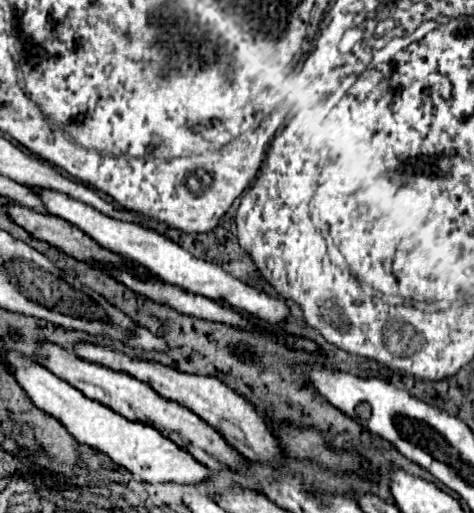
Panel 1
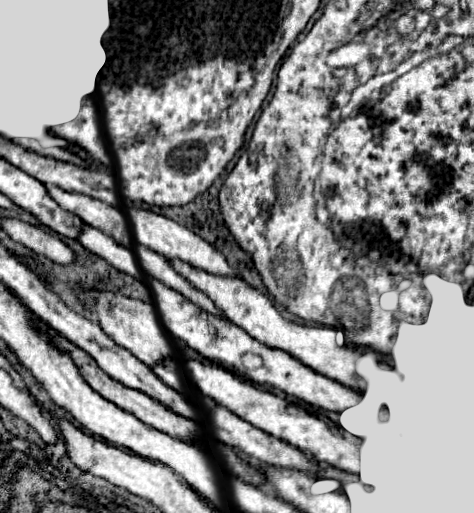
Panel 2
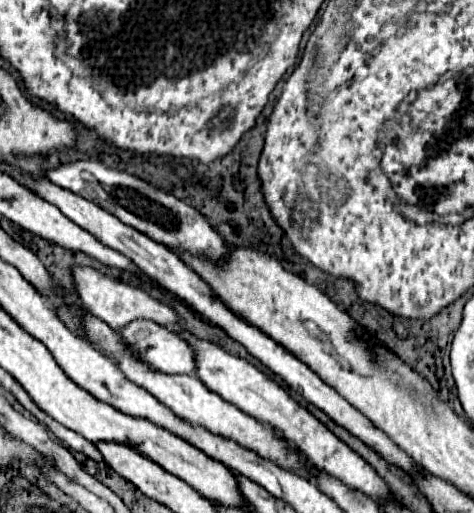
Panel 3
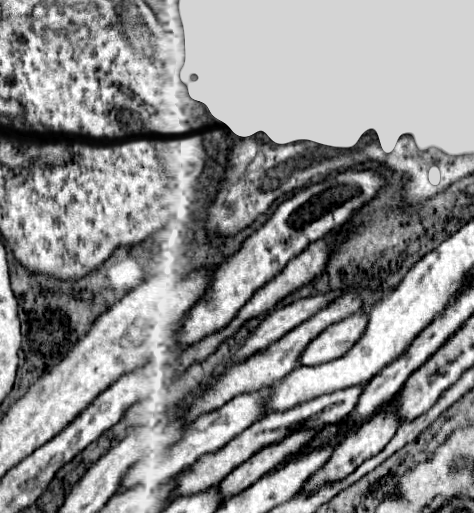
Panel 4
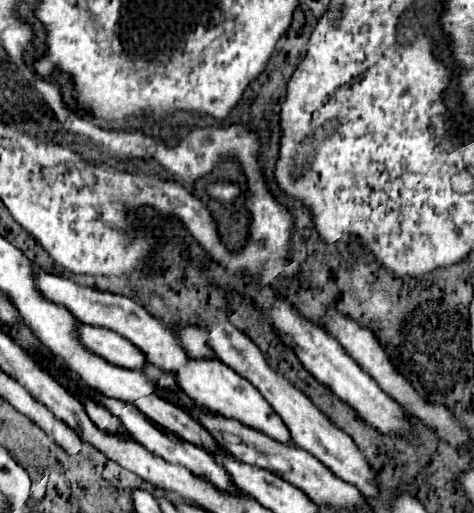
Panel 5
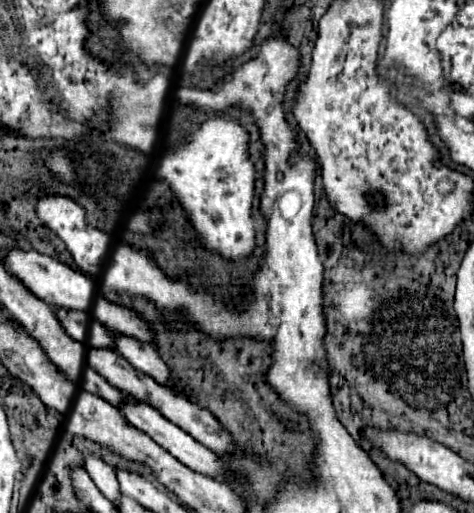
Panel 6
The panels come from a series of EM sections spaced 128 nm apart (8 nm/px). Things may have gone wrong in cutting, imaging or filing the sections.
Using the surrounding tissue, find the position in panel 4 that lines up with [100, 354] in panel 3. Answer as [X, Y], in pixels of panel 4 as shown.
[373, 353]

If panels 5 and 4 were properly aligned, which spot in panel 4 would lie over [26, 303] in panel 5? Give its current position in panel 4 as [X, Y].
[438, 291]

